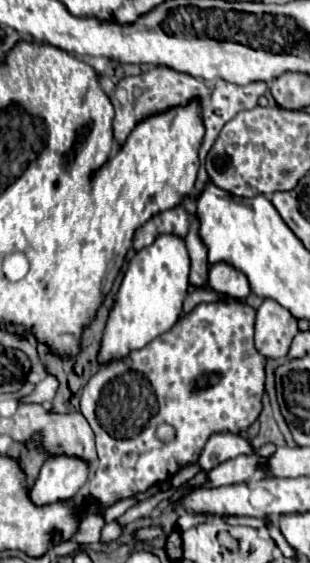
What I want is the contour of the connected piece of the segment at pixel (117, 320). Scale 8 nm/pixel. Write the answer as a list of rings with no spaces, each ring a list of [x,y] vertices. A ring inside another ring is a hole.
[[[160,236],[152,246],[140,250],[124,274],[122,286],[116,294],[116,304],[108,316],[108,324],[102,338],[100,364],[112,358],[124,358],[136,348],[144,348],[156,336],[168,332],[182,314],[182,302],[188,288],[190,258],[184,240],[178,236]]]

